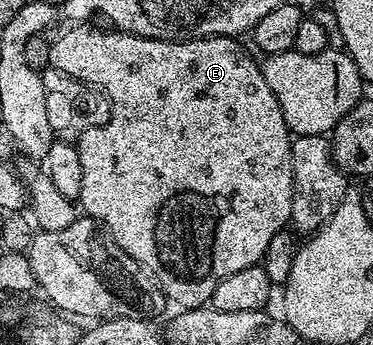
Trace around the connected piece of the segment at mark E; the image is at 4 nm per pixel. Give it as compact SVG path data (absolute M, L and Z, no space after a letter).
M74 25L71 31L66 31L54 44L50 47L50 61L49 66L60 73L67 74L68 77L80 79L86 84L90 84L102 93L108 100L109 116L105 122L101 122L95 126L88 128L86 132L78 139L76 146L80 153L80 166L84 169L84 186L80 189L80 207L82 206L87 216L92 219L101 221L110 236L120 245L120 249L124 249L134 258L137 263L141 263L147 271L157 273L159 276L171 275L174 279L202 279L209 273L213 267L218 267L217 274L219 276L231 275L245 267L257 267L262 262L262 258L266 255L268 249L268 241L272 241L274 234L283 230L287 226L290 214L292 213L292 193L294 192L294 171L290 167L290 141L292 132L286 128L284 115L280 109L280 105L276 101L276 97L272 93L272 89L268 89L268 81L264 81L262 76L262 68L254 59L241 47L237 38L228 35L213 35L207 39L149 39L148 37L140 37L134 35L131 31L120 31L117 29L106 29L110 31L101 31L98 27L90 27L94 25Z

